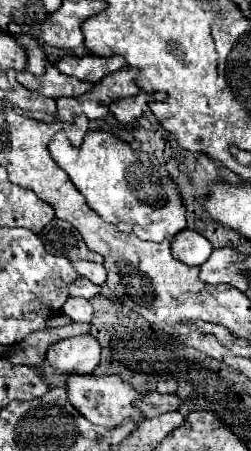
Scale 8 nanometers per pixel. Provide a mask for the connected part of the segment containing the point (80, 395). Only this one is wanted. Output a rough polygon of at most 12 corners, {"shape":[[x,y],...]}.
{"shape":[[70,376],[68,400],[92,424],[142,420],[118,376]]}

